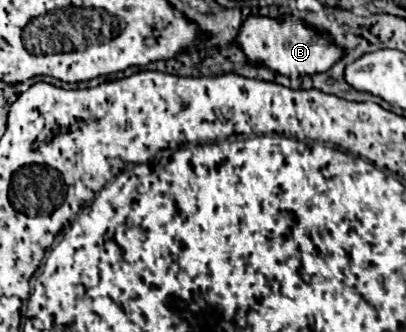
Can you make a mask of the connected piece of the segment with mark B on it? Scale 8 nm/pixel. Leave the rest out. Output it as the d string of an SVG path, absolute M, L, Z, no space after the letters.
M250 17L240 29L238 43L244 47L250 63L268 65L270 69L288 77L328 71L342 57L342 51L334 47L326 35L316 35L296 17L286 17L282 21L274 21L268 17Z

